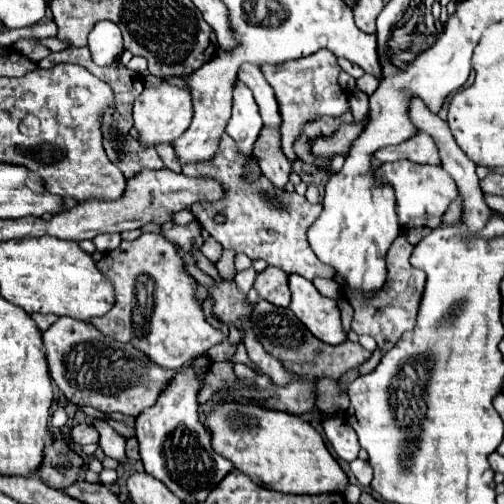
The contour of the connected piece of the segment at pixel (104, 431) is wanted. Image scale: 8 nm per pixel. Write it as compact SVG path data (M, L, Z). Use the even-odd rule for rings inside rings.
M96 421L96 427L100 431L100 443L98 445L104 451L104 455L116 459L118 463L124 463L124 459L126 459L126 455L124 455L126 437L116 433L106 421Z

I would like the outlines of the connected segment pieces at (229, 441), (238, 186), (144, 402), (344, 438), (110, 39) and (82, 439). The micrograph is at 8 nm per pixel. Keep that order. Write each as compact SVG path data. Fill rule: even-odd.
M224 403L208 415L208 429L212 433L212 447L234 463L236 469L252 477L254 483L280 493L320 495L344 493L348 477L338 461L328 453L322 435L296 415L282 411L268 411L252 403Z
M224 135L220 141L220 151L216 159L208 163L196 163L182 167L184 175L210 177L216 179L224 187L224 197L220 201L200 201L192 205L192 213L198 223L224 247L236 253L246 253L252 261L264 259L268 265L280 267L286 273L302 275L304 279L326 277L332 279L336 271L330 265L324 265L308 245L306 231L320 217L322 205L312 205L306 197L298 193L288 193L284 189L274 187L262 173L256 179L248 179L246 165L252 161L252 155L244 155L236 143ZM216 213L226 215L226 223L218 225L214 221Z
M60 317L48 331L42 333L50 377L64 393L64 397L78 405L90 405L100 409L102 413L122 413L130 417L138 417L144 409L156 403L158 395L168 387L174 379L174 369L164 369L156 363L150 363L150 369L136 369L128 371L128 367L138 367L140 361L150 361L130 343L114 341L112 337L100 333L90 323L80 323L76 319Z
M326 417L322 425L324 425L326 439L334 447L336 455L344 461L354 461L358 457L360 445L358 445L356 431L348 427L348 421L344 417Z
M112 21L96 23L96 27L90 31L88 47L92 51L92 59L96 65L114 63L124 51L120 29Z
M84 421L84 423L78 423L74 425L72 429L72 441L78 443L78 445L88 445L88 443L98 443L98 431L96 427L90 423L90 421Z

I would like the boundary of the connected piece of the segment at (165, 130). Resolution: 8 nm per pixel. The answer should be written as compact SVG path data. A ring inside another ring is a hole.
M162 81L156 87L146 87L134 103L134 127L140 131L140 143L156 145L156 143L172 143L178 139L190 125L194 117L194 103L192 103L192 89L172 85Z

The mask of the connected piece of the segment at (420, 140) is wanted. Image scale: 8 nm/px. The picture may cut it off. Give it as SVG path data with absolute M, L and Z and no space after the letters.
M418 133L412 139L394 145L394 147L384 147L374 155L380 163L386 161L412 161L412 163L422 163L422 165L442 165L440 163L440 155L438 155L438 147L434 143L434 139L428 133Z

